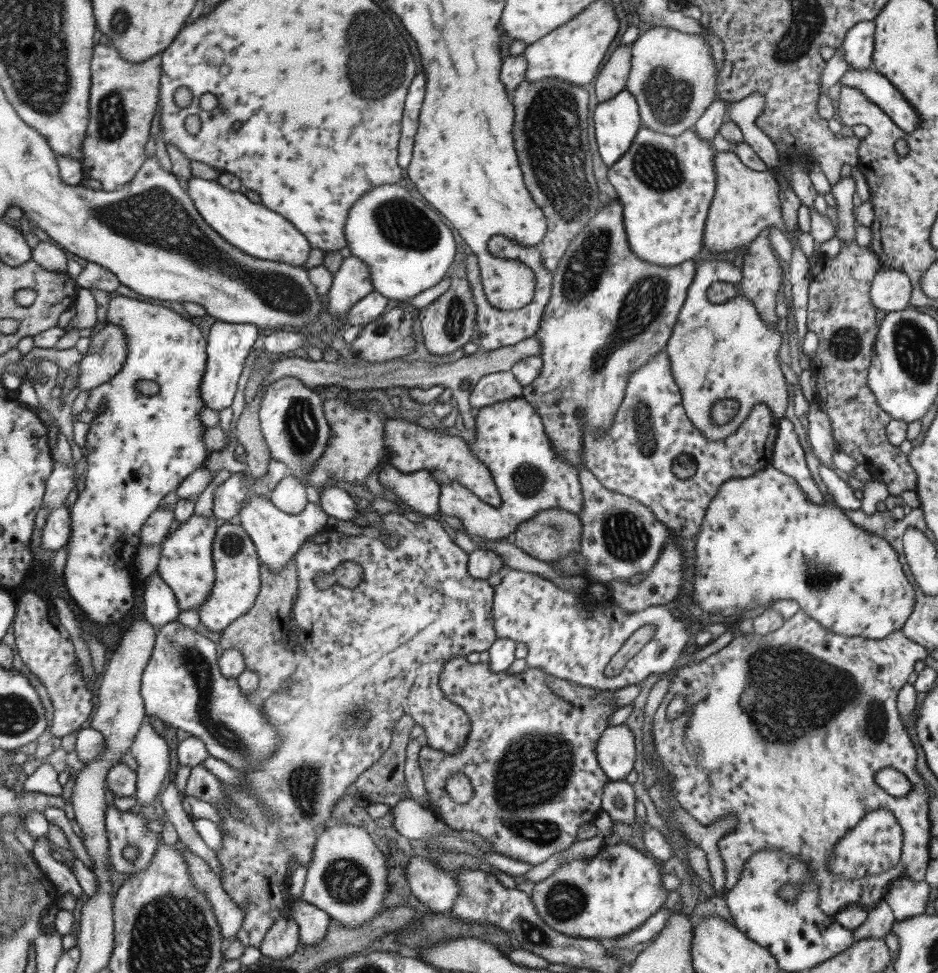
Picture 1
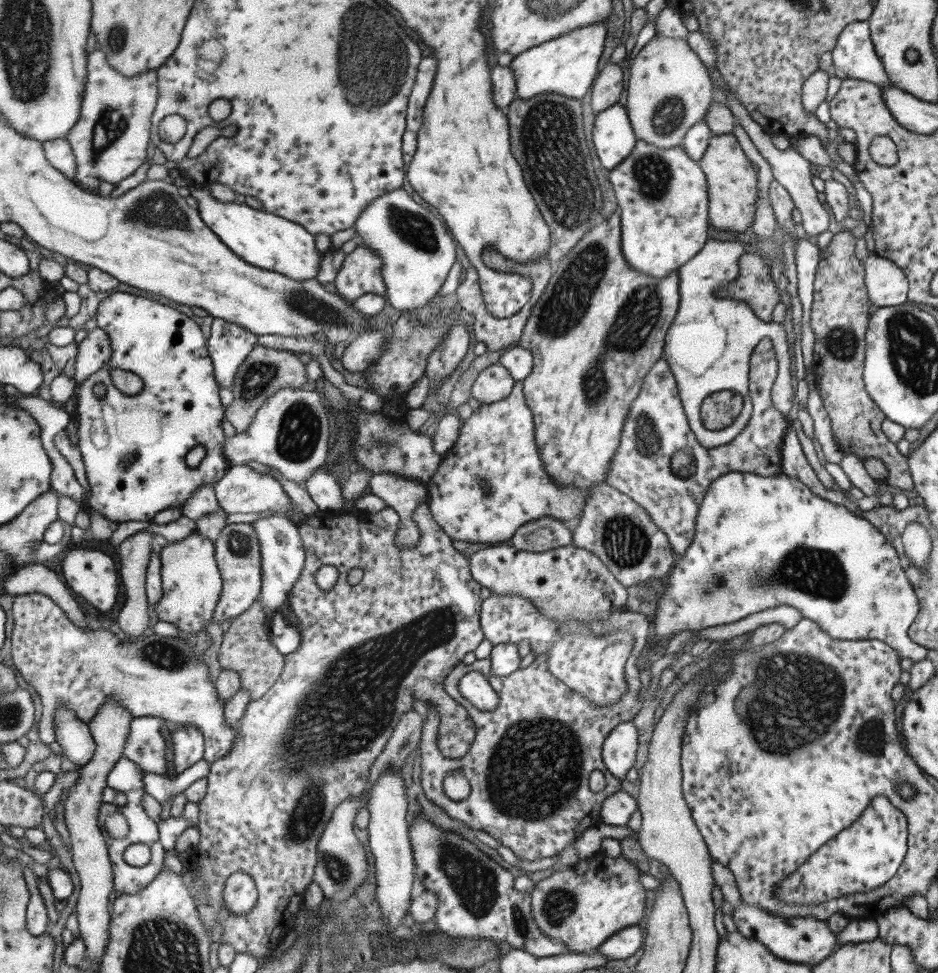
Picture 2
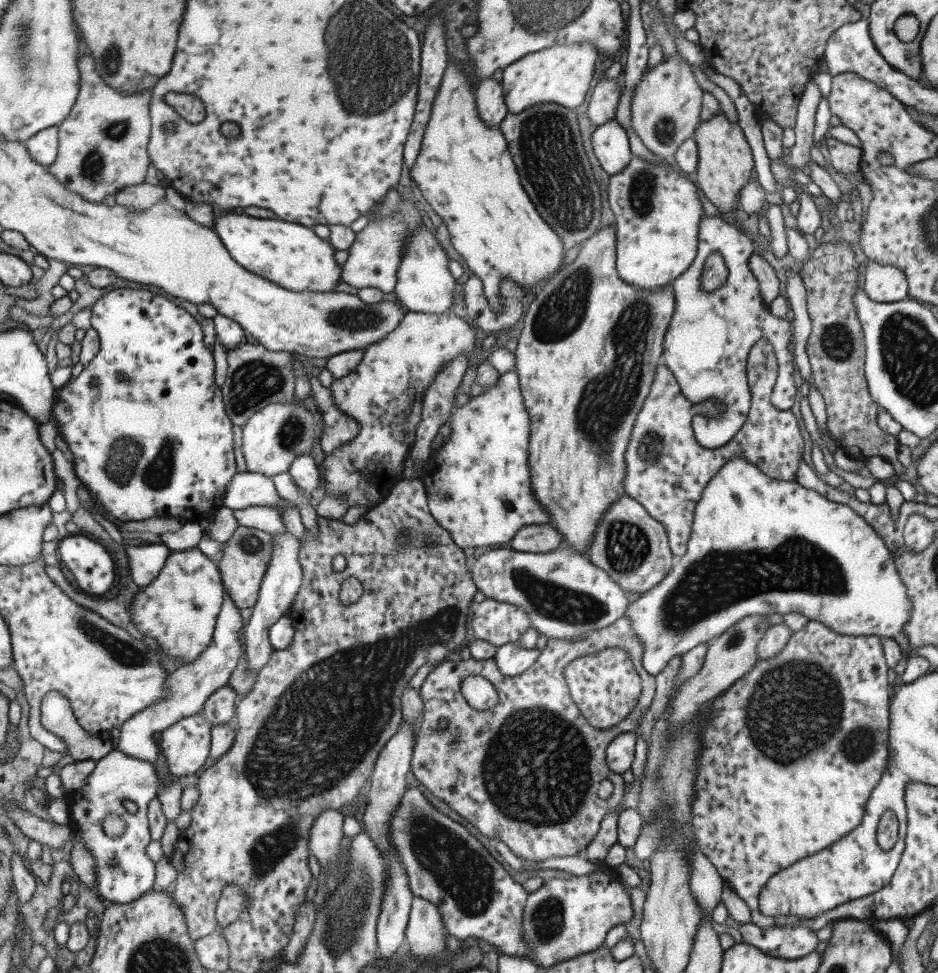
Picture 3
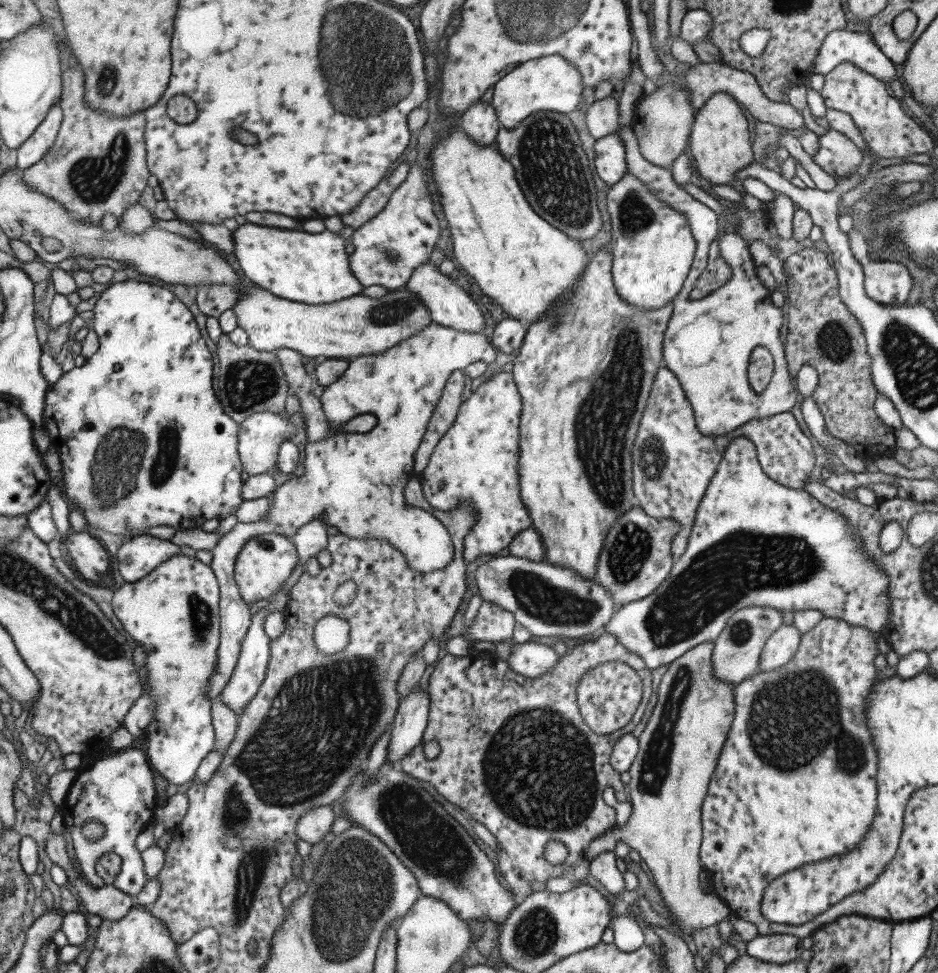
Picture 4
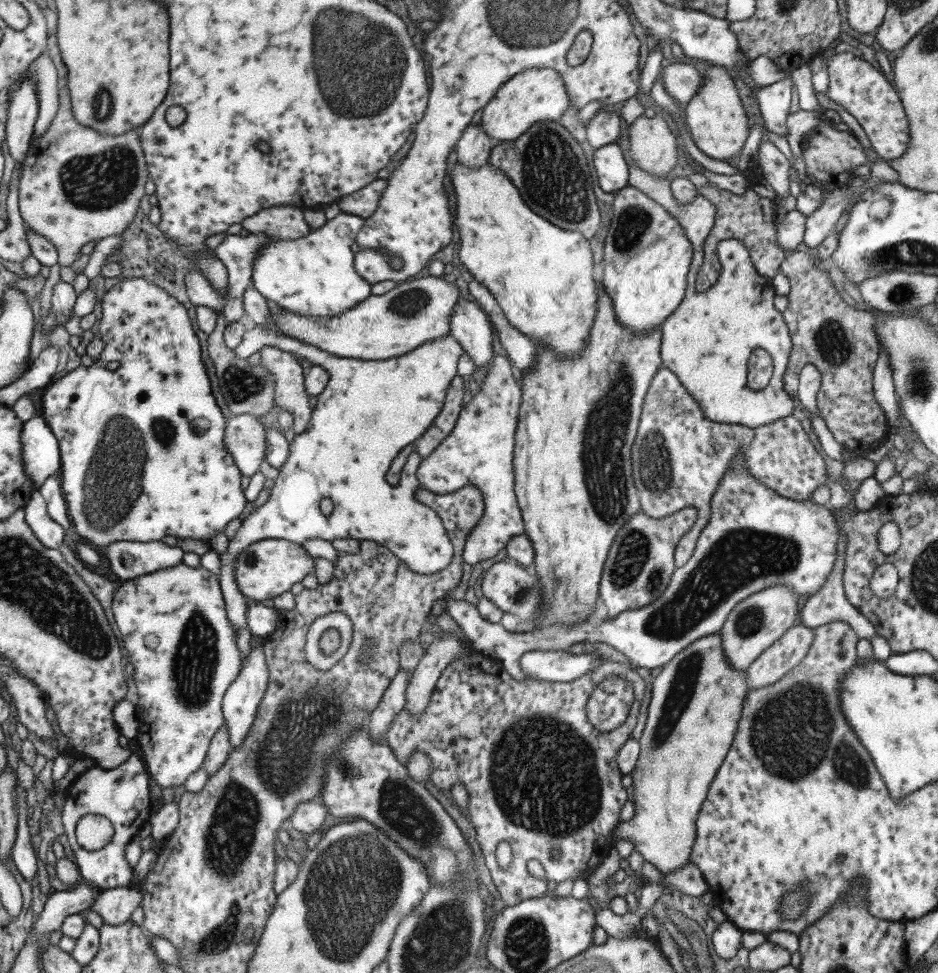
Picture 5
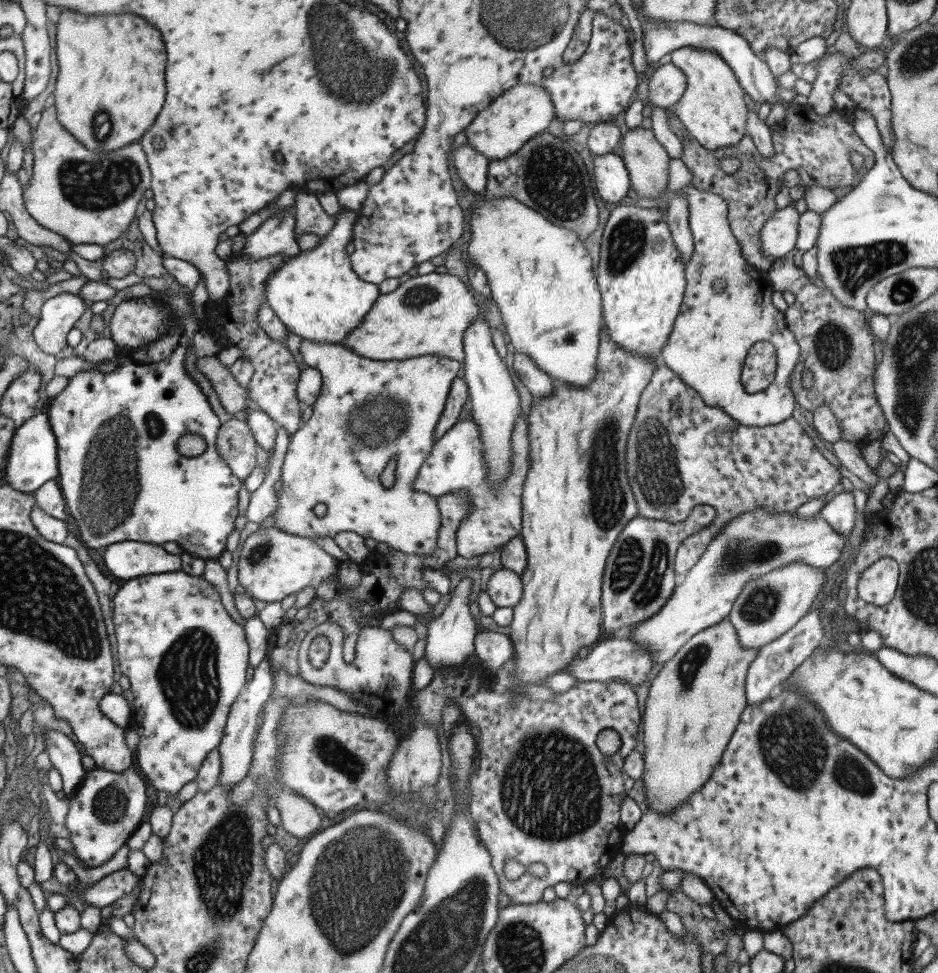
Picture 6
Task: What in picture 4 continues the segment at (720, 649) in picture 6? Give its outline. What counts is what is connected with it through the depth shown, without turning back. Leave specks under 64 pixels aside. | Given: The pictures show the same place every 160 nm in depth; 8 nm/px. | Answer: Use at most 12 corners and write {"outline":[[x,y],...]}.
{"outline":[[714,641],[668,665],[628,768],[625,842],[674,924],[727,918],[700,889],[700,809],[733,720]]}

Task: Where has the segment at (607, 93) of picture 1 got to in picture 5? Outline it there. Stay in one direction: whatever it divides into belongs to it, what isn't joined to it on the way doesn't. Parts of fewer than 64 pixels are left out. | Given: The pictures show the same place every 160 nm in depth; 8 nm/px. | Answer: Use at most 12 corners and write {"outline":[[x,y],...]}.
{"outline":[[604,110],[584,123],[593,149],[621,135],[619,116]]}

